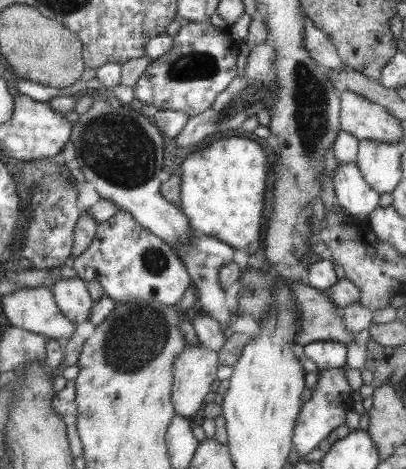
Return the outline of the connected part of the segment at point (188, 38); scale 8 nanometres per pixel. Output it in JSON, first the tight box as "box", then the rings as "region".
{"box":[132,21,238,117],"region":[[[202,21],[202,22],[189,22],[185,26],[180,26],[176,35],[173,36],[172,40],[172,47],[170,47],[170,51],[168,53],[159,56],[152,60],[146,66],[144,72],[140,75],[139,79],[137,80],[136,84],[132,87],[133,88],[133,95],[136,100],[139,100],[143,104],[148,104],[148,106],[155,106],[158,111],[161,110],[173,110],[173,111],[180,111],[187,114],[189,117],[194,116],[195,114],[200,114],[200,112],[204,112],[212,103],[214,98],[219,92],[222,92],[228,86],[228,83],[237,75],[236,72],[236,56],[238,56],[238,50],[236,50],[236,54],[234,54],[234,39],[230,37],[230,34],[226,36],[226,34],[222,34],[222,31],[218,32],[216,27],[210,25],[209,21]]]}

